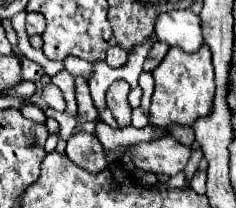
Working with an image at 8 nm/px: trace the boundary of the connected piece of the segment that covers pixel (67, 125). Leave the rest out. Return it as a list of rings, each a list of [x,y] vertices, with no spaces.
[[[46,108],[43,112],[46,116],[52,116],[52,118],[58,120],[58,124],[60,124],[60,138],[62,140],[70,140],[72,132],[76,128],[76,116],[70,116],[68,112],[56,112],[52,108]]]

